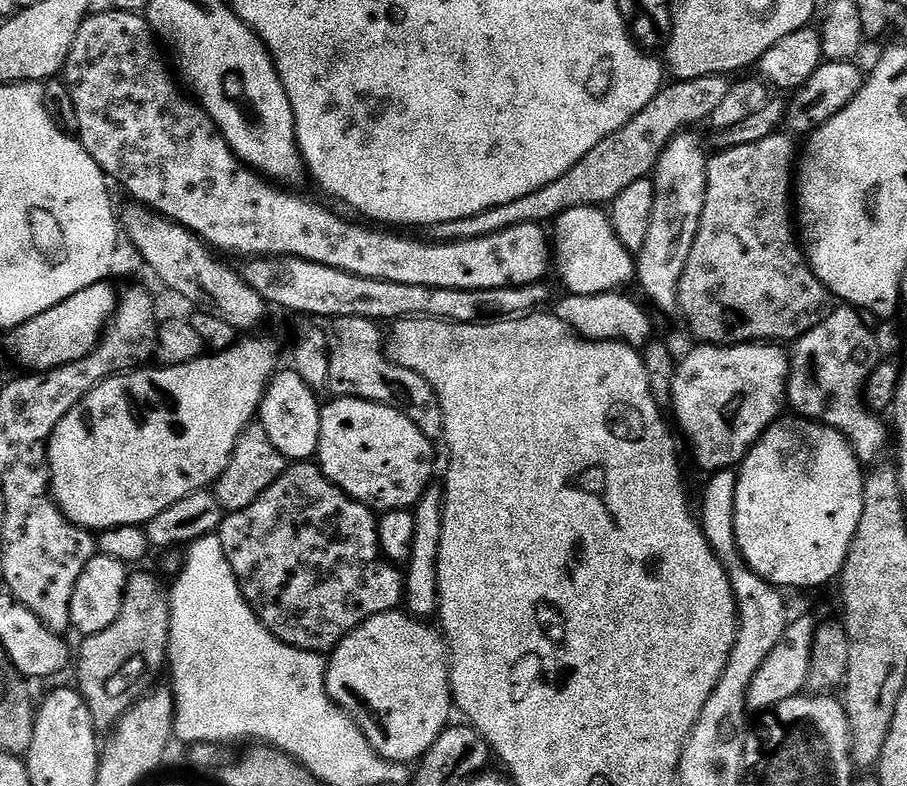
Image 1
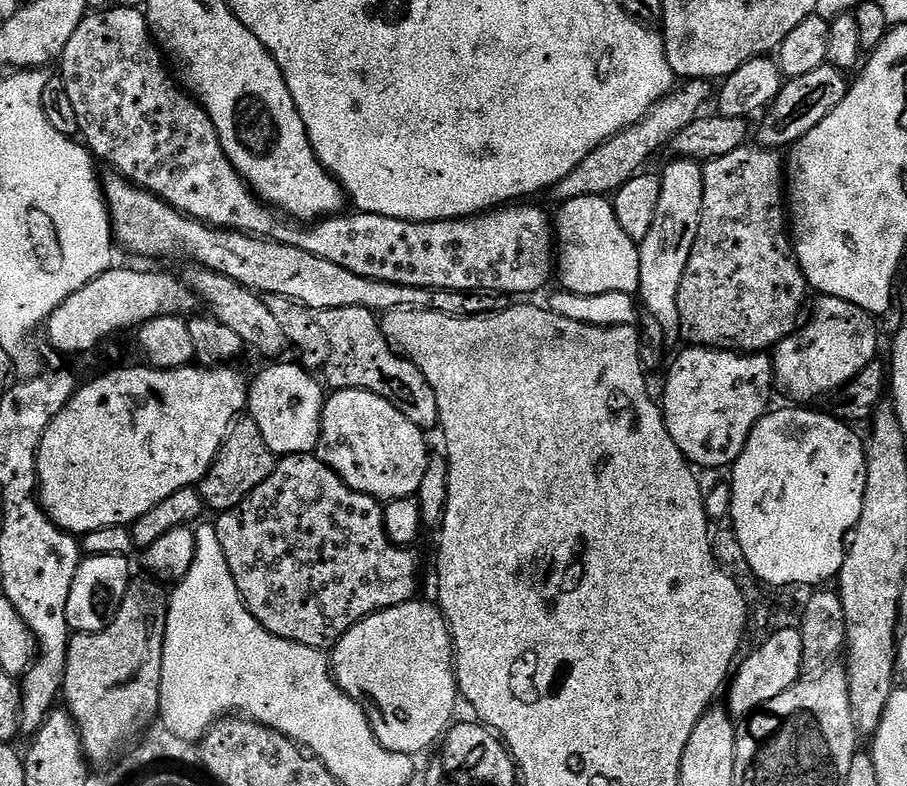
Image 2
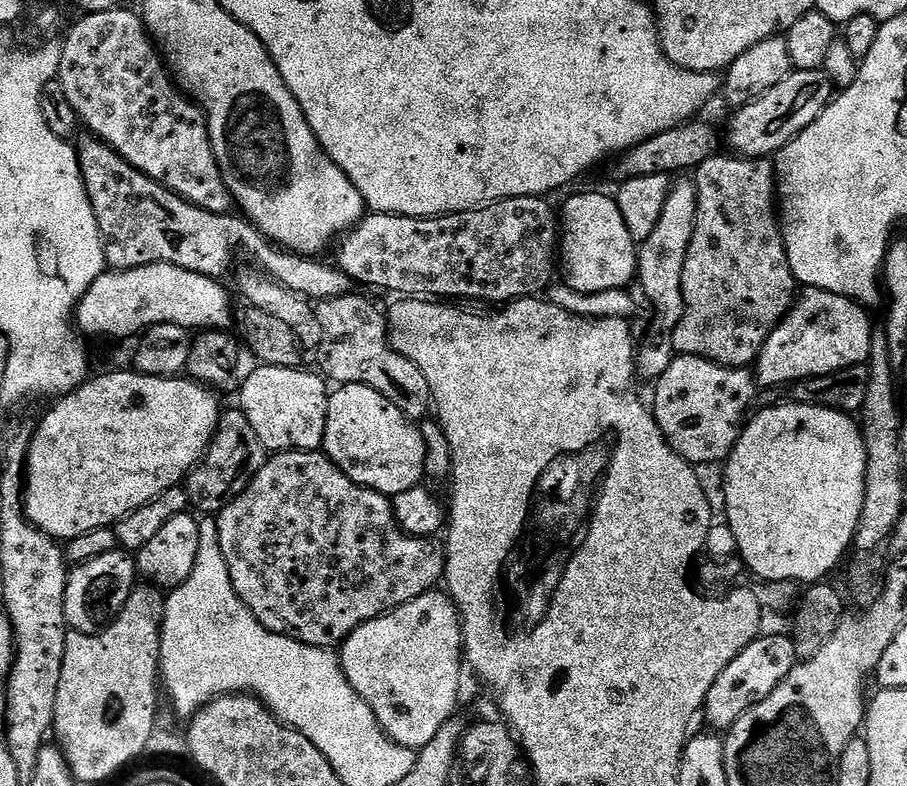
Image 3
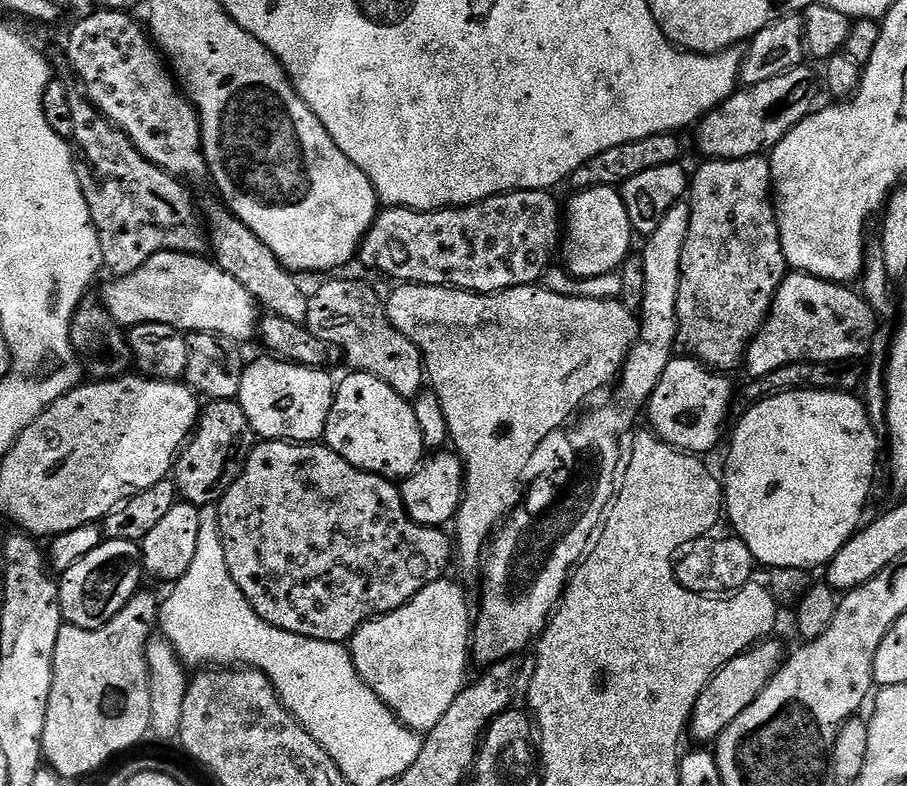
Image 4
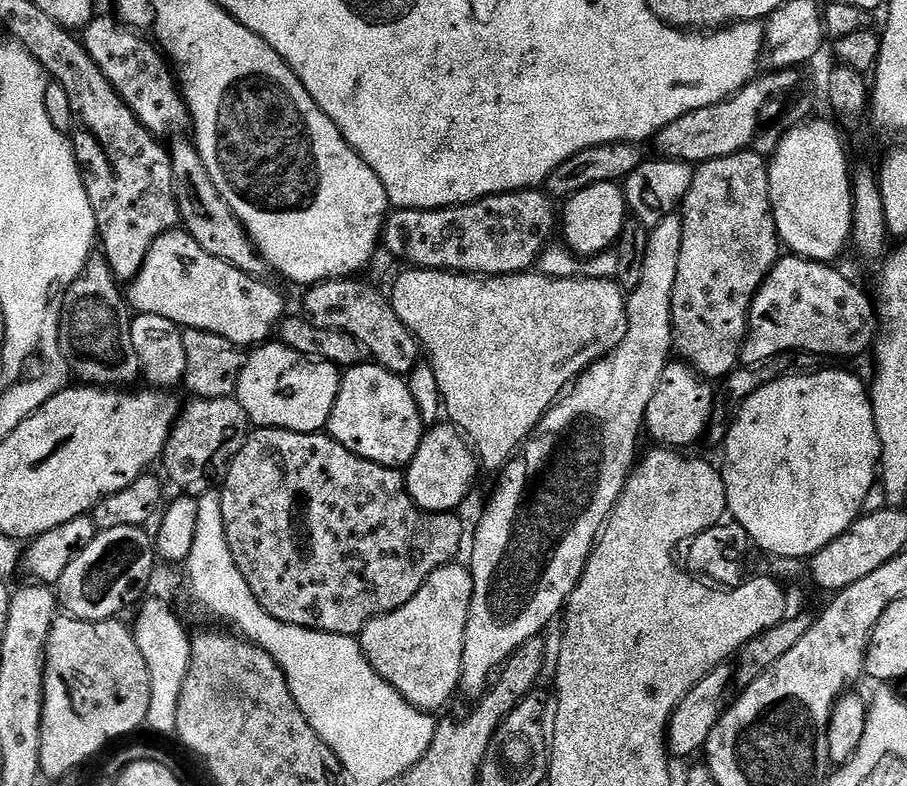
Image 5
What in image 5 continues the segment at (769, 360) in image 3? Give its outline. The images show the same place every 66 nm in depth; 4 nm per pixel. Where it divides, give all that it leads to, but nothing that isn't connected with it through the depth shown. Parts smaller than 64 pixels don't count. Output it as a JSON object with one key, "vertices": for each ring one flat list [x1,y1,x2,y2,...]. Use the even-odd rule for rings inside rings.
{"vertices":[[791,254,777,260,772,273,764,280,752,302,748,320,748,334,740,352,740,364,760,366,783,352,813,352,816,356,860,356,871,349,878,332,878,316,874,304,860,288,855,288,840,272,831,267,801,260]]}

